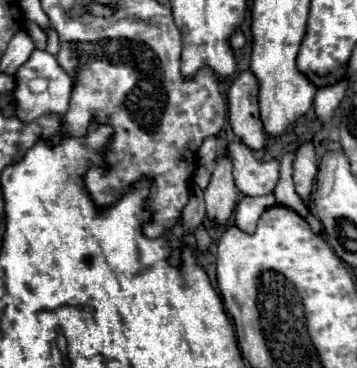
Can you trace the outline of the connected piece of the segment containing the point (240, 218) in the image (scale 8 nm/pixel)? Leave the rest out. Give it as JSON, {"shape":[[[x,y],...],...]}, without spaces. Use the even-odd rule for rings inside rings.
{"shape":[[[272,193],[262,195],[262,197],[244,197],[235,208],[235,225],[244,229],[246,233],[252,233],[252,229],[256,229],[260,215],[264,213],[264,209],[268,209],[274,203],[276,203],[276,199],[272,197]]]}

